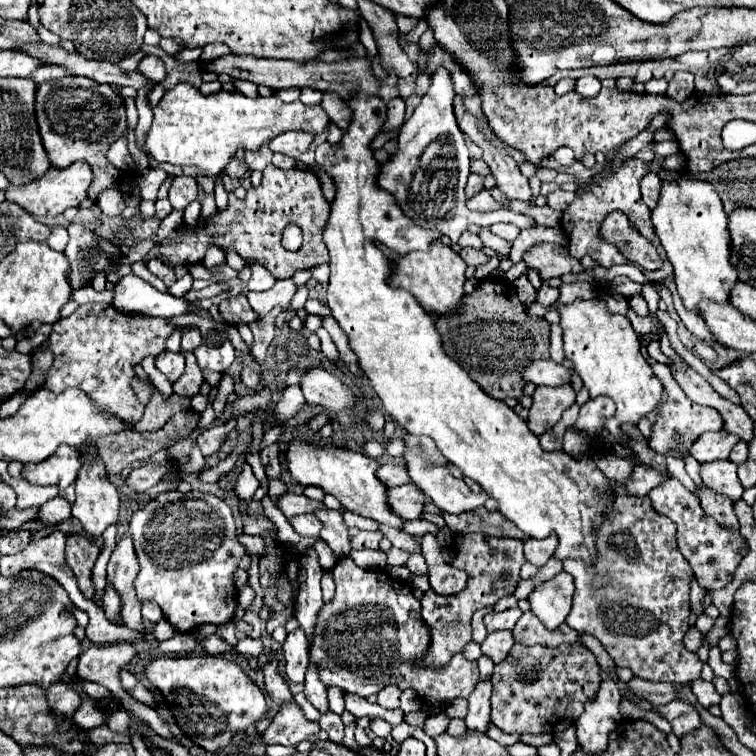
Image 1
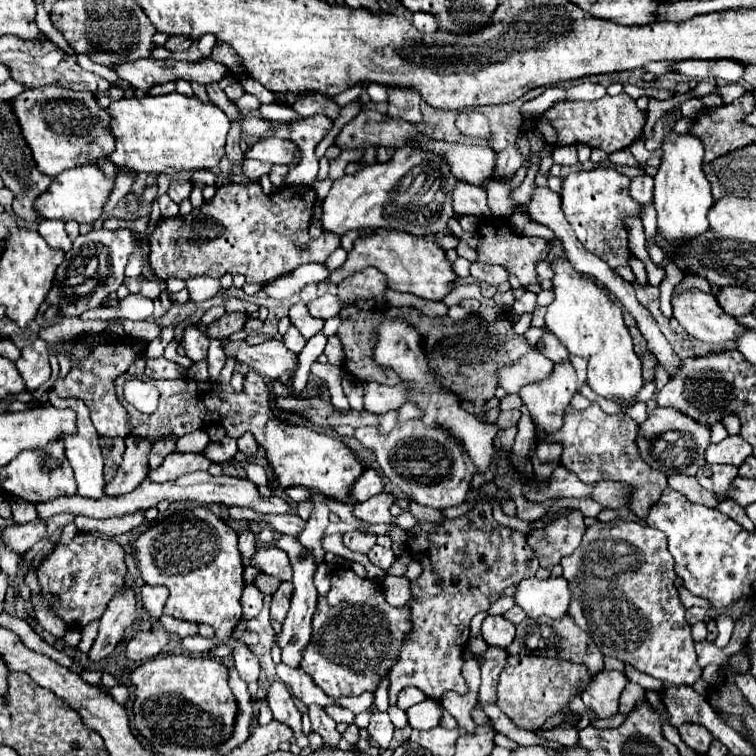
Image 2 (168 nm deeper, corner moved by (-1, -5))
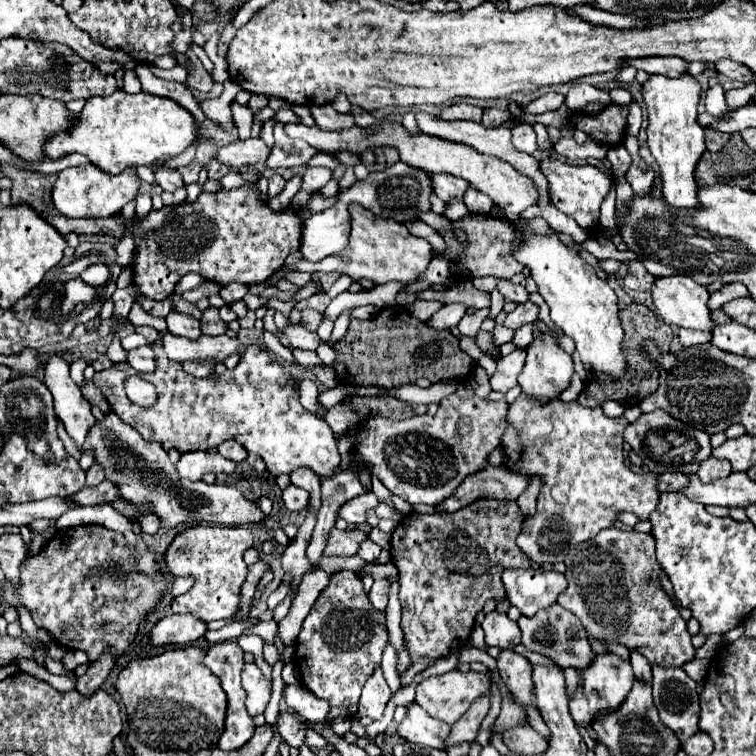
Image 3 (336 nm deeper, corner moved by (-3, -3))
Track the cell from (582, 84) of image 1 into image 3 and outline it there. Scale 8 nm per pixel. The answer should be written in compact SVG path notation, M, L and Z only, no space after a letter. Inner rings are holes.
M579 83L579 85L573 85L567 93L567 99L565 99L565 105L571 109L571 111L583 111L587 105L599 105L599 107L605 107L611 103L611 97L609 97L609 91L605 89L599 89L599 87L593 87L593 85L585 85L585 83Z

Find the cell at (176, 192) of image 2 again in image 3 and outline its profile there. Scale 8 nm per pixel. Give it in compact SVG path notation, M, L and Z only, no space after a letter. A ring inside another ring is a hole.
M159 167L155 171L155 181L157 185L163 189L163 191L177 191L181 189L185 183L183 183L183 177L175 171L175 169L165 169L165 167Z

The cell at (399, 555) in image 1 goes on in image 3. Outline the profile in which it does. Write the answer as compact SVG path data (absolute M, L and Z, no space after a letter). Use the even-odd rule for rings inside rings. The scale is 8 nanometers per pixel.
M367 539L367 541L363 541L363 545L359 547L359 557L363 557L365 561L369 561L369 563L373 563L377 557L379 557L379 553L381 553L381 547L377 545L377 543L373 543L371 539Z

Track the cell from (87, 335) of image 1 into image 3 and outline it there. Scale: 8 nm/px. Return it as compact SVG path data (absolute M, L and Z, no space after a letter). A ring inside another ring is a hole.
M85 381L85 383L81 385L81 391L83 391L85 399L87 399L91 405L95 405L95 407L99 407L103 413L107 413L109 403L107 403L107 399L103 397L103 393L99 391L99 387L93 385L93 381Z

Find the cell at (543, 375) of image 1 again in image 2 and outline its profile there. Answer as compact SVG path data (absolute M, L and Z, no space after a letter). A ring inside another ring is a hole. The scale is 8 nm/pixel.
M531 349L517 363L501 367L497 371L497 379L499 379L499 387L503 387L507 393L519 393L519 389L525 383L545 379L549 371L553 371L553 361L549 361L537 349Z

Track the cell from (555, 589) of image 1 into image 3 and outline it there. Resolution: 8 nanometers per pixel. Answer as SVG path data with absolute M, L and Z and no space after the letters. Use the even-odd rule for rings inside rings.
M509 569L503 573L503 583L507 589L507 599L523 615L531 617L553 603L567 589L567 579L563 573L533 569Z

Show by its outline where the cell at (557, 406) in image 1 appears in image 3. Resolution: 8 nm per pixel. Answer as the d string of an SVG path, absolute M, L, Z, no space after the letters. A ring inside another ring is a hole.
M543 335L543 341L533 341L525 351L527 361L519 375L521 393L537 401L557 399L571 385L573 359L549 335Z

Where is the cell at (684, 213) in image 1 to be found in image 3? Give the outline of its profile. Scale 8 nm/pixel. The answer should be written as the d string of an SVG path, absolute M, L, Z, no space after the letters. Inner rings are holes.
M651 75L651 79L643 83L643 99L649 109L649 125L647 125L649 141L647 143L655 161L661 167L663 199L667 205L675 209L699 207L699 199L697 199L699 185L695 181L695 167L703 151L707 151L705 131L701 125L697 125L699 91L701 91L701 85L691 75L683 75L677 79Z

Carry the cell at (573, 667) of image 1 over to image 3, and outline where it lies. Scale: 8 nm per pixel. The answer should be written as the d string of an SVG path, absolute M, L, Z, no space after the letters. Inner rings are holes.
M507 649L507 651L501 651L501 655L497 657L497 667L509 693L519 703L535 707L535 691L533 691L535 685L531 681L533 665L529 663L529 659Z

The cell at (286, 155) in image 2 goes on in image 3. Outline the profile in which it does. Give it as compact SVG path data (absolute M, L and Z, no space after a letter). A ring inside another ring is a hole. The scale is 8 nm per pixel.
M247 139L219 149L217 161L231 167L243 167L243 165L255 165L267 161L269 153L271 149L265 145L263 139Z

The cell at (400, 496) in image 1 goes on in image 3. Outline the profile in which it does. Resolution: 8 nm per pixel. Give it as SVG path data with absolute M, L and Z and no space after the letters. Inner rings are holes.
M365 493L361 497L347 501L347 505L341 507L339 517L343 517L349 525L359 525L367 521L367 509L375 509L377 505L379 505L377 497L373 493Z

